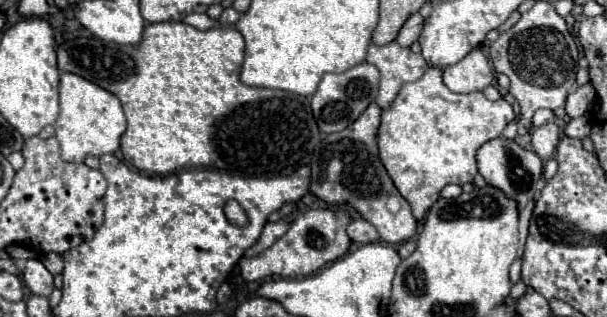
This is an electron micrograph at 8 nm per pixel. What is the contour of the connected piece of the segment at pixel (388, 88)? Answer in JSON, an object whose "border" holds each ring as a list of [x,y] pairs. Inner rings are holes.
{"border":[[[390,42],[386,46],[370,44],[366,62],[376,66],[380,72],[376,98],[380,108],[386,108],[396,98],[402,84],[418,80],[428,68],[422,54],[414,54],[410,48],[398,46],[398,42]]]}

